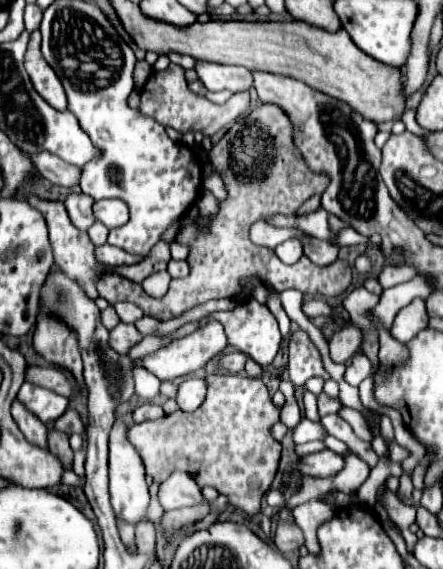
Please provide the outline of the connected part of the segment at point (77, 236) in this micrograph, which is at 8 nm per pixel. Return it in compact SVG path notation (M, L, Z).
M28 194L26 200L28 200L30 206L34 206L36 210L40 210L42 216L46 218L46 222L48 222L50 244L52 244L52 252L54 252L54 264L56 264L60 270L64 270L70 278L74 278L74 280L86 290L86 294L88 294L90 298L96 298L96 286L94 286L94 282L96 282L96 278L98 278L98 274L100 274L100 264L98 264L96 258L94 258L94 244L90 242L88 234L82 232L82 230L78 230L78 228L70 222L68 212L66 212L66 208L64 208L62 202L44 200L44 198L38 198L38 196L34 196L34 194Z

